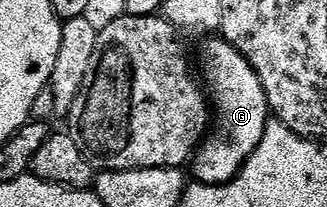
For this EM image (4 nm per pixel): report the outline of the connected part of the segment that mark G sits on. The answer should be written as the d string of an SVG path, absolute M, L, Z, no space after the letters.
M222 37L205 39L208 40L200 51L200 67L204 70L202 83L207 98L214 108L214 122L194 156L191 178L206 185L222 185L230 182L244 168L244 162L254 149L258 149L270 121L270 112L262 81L258 81L258 73L254 73L250 61Z

